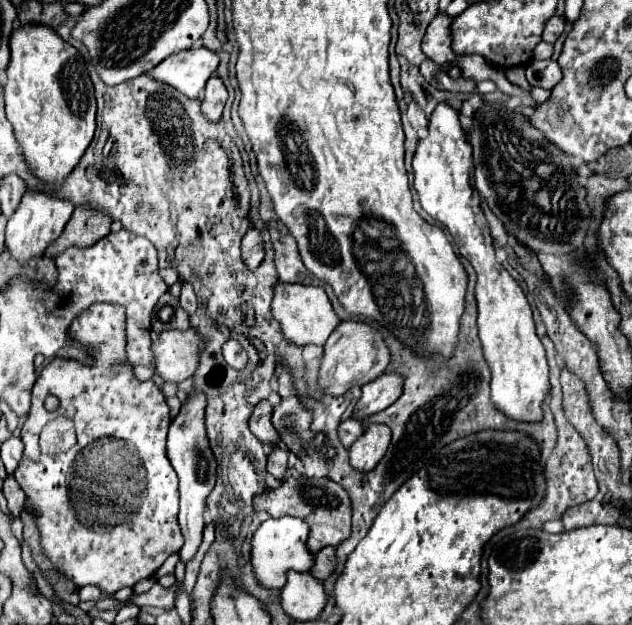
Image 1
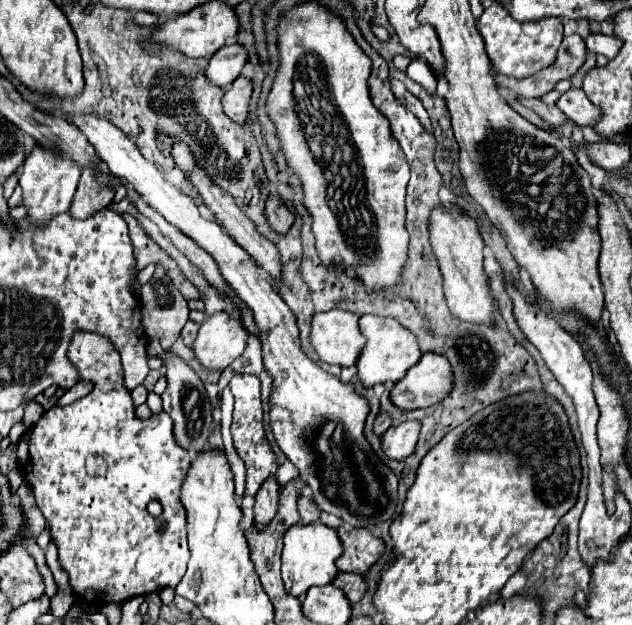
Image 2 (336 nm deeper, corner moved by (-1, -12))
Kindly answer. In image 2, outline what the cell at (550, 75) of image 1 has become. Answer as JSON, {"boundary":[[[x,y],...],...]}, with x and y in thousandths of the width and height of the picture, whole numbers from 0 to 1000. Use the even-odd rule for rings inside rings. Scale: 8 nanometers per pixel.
{"boundary":[[[899,144],[886,154],[886,160],[880,163],[880,170],[915,202],[915,205],[924,205],[924,202],[940,202],[949,189],[953,189],[953,176],[946,170],[940,170],[924,144]]]}

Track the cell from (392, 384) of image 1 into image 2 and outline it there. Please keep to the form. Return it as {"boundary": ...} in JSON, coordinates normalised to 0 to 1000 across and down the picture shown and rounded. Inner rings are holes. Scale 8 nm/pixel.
{"boundary":[[[674,563],[665,579],[623,618],[617,637],[638,658],[677,653],[699,643],[718,621],[715,586],[706,570]]]}

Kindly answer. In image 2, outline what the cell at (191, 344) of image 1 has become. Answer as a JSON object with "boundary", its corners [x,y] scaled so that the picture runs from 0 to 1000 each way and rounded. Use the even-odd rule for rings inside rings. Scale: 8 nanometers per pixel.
{"boundary":[[[358,499],[329,506],[307,547],[307,566],[320,586],[332,592],[354,592],[389,557],[392,531],[380,512],[364,509]]]}

